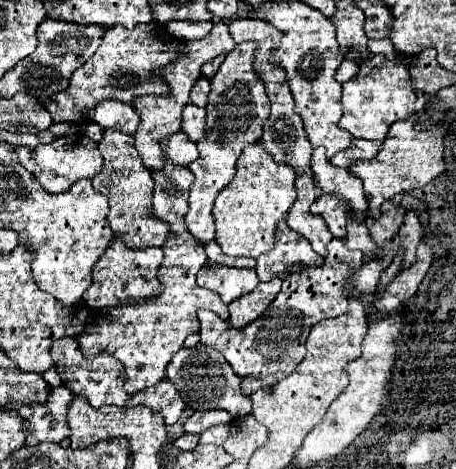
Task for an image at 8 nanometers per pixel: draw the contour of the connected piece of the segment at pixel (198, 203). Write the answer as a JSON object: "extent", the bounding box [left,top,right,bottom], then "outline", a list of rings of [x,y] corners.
{"extent":[186,43,270,243],"outline":[[[242,43],[236,45],[230,55],[226,55],[224,63],[220,65],[216,77],[210,81],[212,91],[208,95],[206,105],[206,139],[200,139],[198,151],[200,157],[188,165],[194,175],[190,199],[188,199],[188,213],[186,213],[186,229],[198,243],[210,243],[214,239],[214,217],[210,213],[214,199],[222,187],[226,187],[236,171],[236,159],[244,151],[246,145],[258,143],[262,135],[262,125],[270,115],[270,101],[266,97],[264,85],[258,79],[252,61],[254,61],[256,43]]]}

